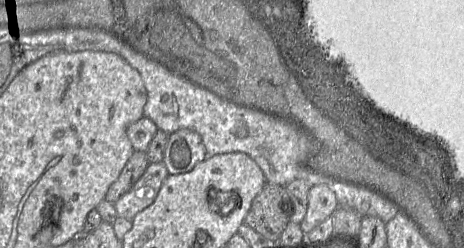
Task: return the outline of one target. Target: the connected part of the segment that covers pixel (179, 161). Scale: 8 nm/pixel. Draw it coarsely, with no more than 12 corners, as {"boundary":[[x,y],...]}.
{"boundary":[[191,129],[168,136],[162,162],[183,174],[207,157]]}

